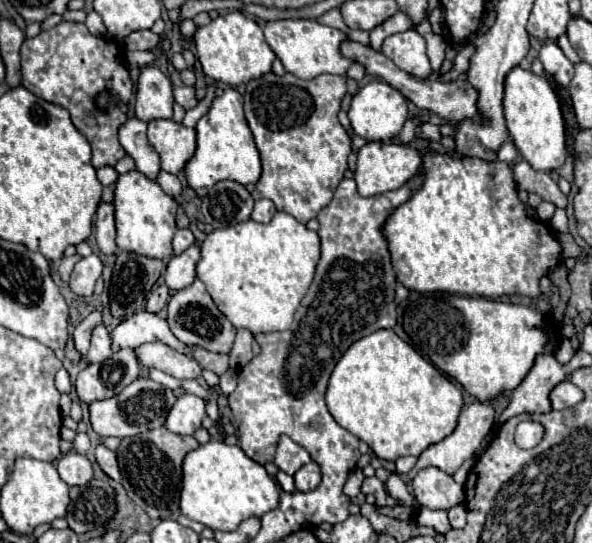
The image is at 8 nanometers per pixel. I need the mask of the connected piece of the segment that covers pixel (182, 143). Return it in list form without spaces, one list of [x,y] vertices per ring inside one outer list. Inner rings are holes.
[[[154,119],[148,123],[148,141],[160,155],[160,167],[168,173],[180,173],[196,151],[196,131],[172,119]]]

